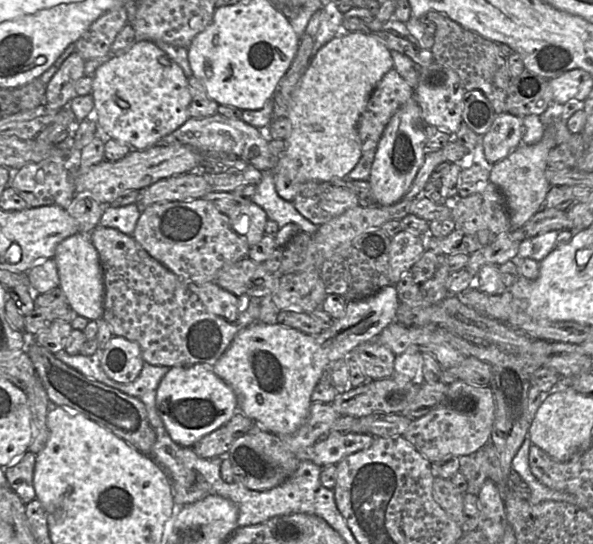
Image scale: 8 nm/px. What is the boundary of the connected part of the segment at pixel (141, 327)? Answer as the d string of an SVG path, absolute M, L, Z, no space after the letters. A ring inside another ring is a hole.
M97 226L90 239L96 248L104 278L104 313L113 336L137 342L146 363L169 368L183 365L208 364L214 366L243 329L257 322L261 298L249 295L236 296L215 282L196 285L186 282L152 258L130 235L117 229Z

